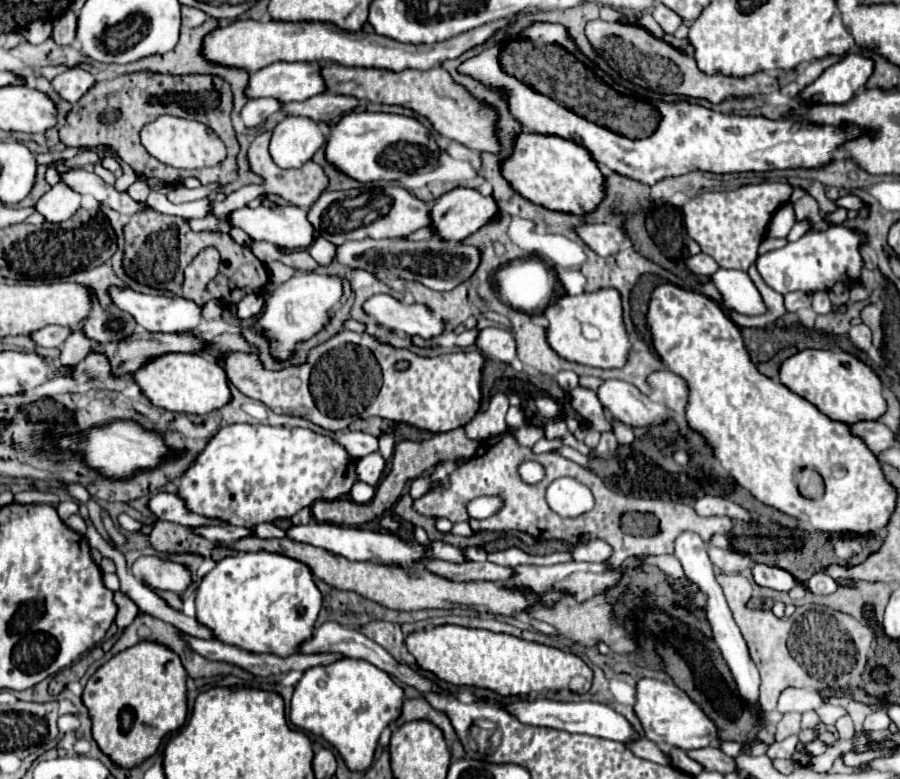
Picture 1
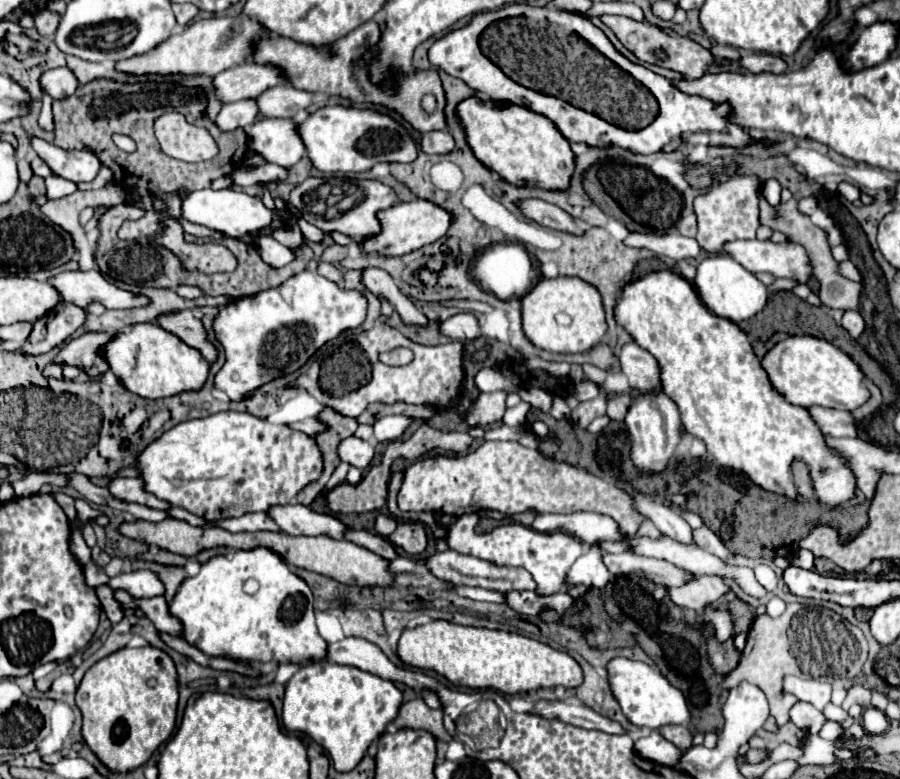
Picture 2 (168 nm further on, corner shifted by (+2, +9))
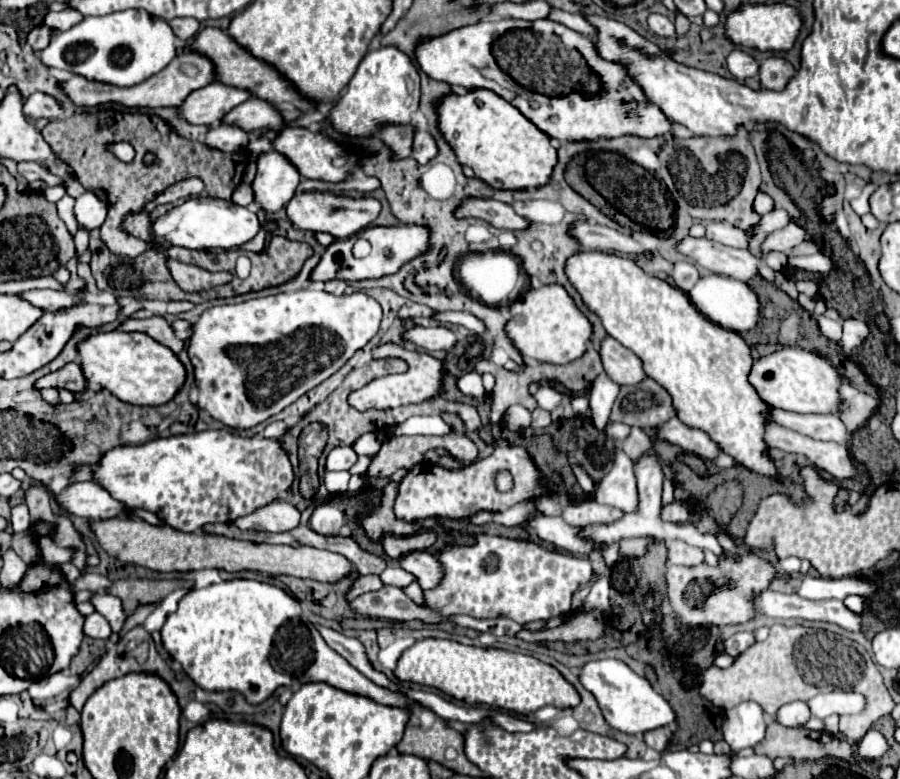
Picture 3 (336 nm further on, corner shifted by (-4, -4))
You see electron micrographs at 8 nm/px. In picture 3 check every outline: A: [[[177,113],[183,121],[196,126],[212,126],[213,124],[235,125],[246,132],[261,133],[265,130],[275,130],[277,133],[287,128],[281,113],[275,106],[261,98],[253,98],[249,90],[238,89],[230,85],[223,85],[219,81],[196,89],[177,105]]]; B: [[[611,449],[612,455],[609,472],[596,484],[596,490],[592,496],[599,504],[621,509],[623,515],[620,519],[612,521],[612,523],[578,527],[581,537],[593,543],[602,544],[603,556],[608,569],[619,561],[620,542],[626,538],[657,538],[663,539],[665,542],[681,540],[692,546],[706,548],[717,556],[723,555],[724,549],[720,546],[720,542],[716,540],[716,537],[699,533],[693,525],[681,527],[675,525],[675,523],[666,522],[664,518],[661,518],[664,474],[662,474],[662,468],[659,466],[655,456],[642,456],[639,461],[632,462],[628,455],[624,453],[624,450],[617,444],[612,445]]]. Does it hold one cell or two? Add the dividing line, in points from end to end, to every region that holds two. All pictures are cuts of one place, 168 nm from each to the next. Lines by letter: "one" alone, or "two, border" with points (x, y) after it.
A: two, border (252, 97), (232, 108), (219, 123)
B: two, border (633, 462), (637, 505), (632, 511), (623, 512)

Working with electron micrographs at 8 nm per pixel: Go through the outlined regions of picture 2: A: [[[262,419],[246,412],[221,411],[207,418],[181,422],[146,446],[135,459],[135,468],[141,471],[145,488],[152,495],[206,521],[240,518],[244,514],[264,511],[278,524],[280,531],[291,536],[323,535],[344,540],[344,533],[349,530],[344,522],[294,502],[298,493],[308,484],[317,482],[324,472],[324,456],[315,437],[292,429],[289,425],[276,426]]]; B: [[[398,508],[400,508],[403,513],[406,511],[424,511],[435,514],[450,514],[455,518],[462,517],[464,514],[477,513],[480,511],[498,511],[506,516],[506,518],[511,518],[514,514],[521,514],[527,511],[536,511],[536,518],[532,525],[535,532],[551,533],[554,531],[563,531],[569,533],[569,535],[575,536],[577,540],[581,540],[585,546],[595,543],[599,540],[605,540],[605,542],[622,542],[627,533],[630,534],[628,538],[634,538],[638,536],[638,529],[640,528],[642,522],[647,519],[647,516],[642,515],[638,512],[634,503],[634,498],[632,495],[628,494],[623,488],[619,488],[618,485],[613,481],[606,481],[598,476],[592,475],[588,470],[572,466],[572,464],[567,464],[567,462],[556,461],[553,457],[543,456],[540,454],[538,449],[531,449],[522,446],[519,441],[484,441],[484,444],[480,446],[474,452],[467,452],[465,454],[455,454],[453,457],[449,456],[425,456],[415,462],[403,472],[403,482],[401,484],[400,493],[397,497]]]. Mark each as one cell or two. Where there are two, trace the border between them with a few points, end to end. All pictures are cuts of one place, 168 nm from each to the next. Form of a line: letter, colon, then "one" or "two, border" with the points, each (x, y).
A: two, border (293, 502), (272, 506), (267, 512)
B: two, border (537, 515), (583, 510), (607, 514), (624, 534)

